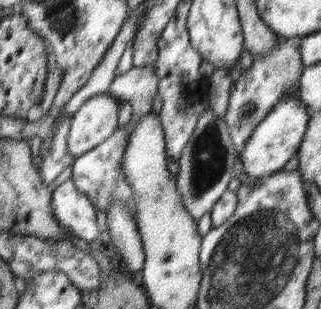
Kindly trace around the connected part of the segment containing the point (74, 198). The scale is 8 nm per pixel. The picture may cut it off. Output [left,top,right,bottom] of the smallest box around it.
[52,178,105,244]

